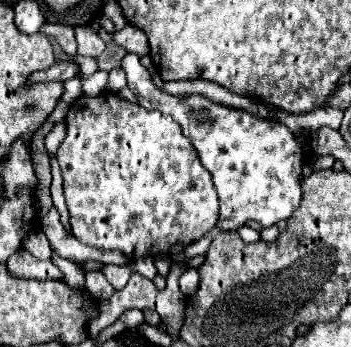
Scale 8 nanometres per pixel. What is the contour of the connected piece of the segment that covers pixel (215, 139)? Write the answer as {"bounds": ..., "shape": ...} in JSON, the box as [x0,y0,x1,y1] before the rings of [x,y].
{"bounds":[121,54,307,231],"shape":[[[127,54],[121,62],[127,74],[127,88],[135,94],[143,108],[159,110],[175,118],[183,134],[197,150],[201,164],[211,172],[213,184],[219,192],[219,218],[217,227],[227,231],[239,230],[247,220],[257,220],[265,228],[287,220],[303,198],[303,164],[307,160],[297,136],[285,126],[263,120],[251,112],[227,108],[201,94],[173,96],[157,88],[141,66],[139,56]]]}

